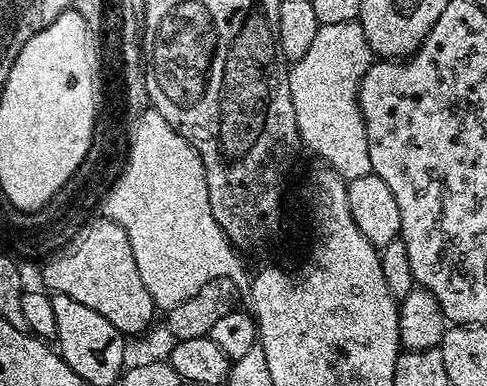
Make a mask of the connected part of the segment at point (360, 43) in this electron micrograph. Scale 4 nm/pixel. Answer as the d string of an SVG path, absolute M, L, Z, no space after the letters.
M341 23L340 25L319 26L316 39L308 45L308 51L304 53L289 68L290 92L292 93L292 105L296 109L296 121L298 133L303 144L306 143L323 159L329 170L335 171L343 179L359 179L371 174L370 158L368 157L368 136L366 126L362 120L362 111L358 107L358 84L362 75L370 68L372 52L370 42L364 37L362 24Z

